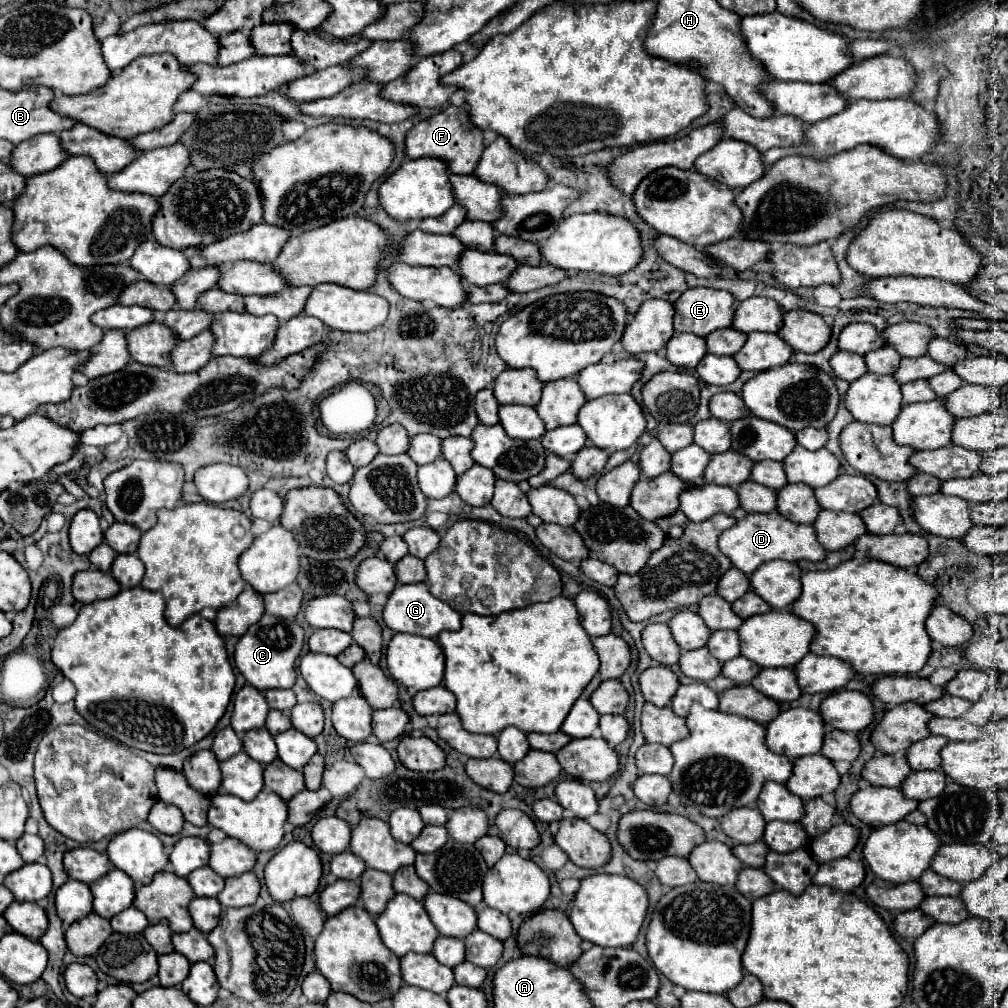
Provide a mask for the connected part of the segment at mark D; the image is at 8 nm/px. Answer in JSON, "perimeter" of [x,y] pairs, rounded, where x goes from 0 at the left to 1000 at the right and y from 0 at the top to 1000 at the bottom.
{"perimeter":[[[762,508],[762,510],[742,510],[740,514],[732,516],[730,522],[722,524],[714,532],[714,546],[726,556],[726,560],[736,565],[738,569],[746,569],[754,560],[764,556],[804,556],[813,558],[817,556],[817,542],[810,534],[810,526],[804,520],[788,520],[774,508]]]}

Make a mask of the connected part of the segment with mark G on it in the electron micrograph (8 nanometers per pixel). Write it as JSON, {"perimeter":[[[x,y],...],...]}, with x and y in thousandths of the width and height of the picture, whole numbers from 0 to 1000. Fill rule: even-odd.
{"perimeter":[[[415,577],[409,581],[395,579],[391,587],[385,591],[385,597],[381,601],[381,617],[391,627],[405,627],[405,629],[417,629],[423,633],[433,633],[438,625],[456,625],[458,623],[458,609],[452,607],[442,597],[431,593],[427,589],[427,583],[423,577]]]}

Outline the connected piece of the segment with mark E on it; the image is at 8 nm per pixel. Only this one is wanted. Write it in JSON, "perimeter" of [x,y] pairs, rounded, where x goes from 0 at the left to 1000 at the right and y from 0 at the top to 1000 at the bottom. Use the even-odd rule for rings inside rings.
{"perimeter":[[[687,286],[669,302],[669,327],[702,333],[712,325],[722,325],[728,315],[730,298],[720,288]]]}

